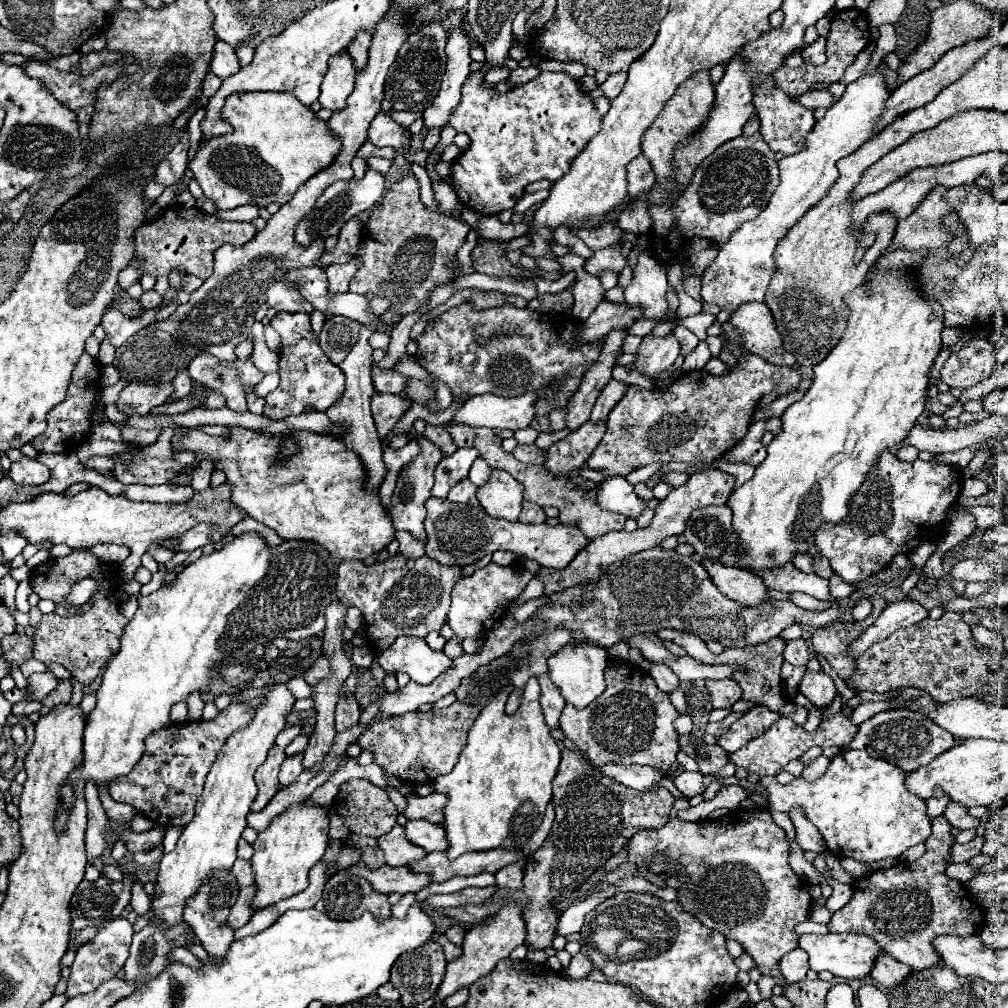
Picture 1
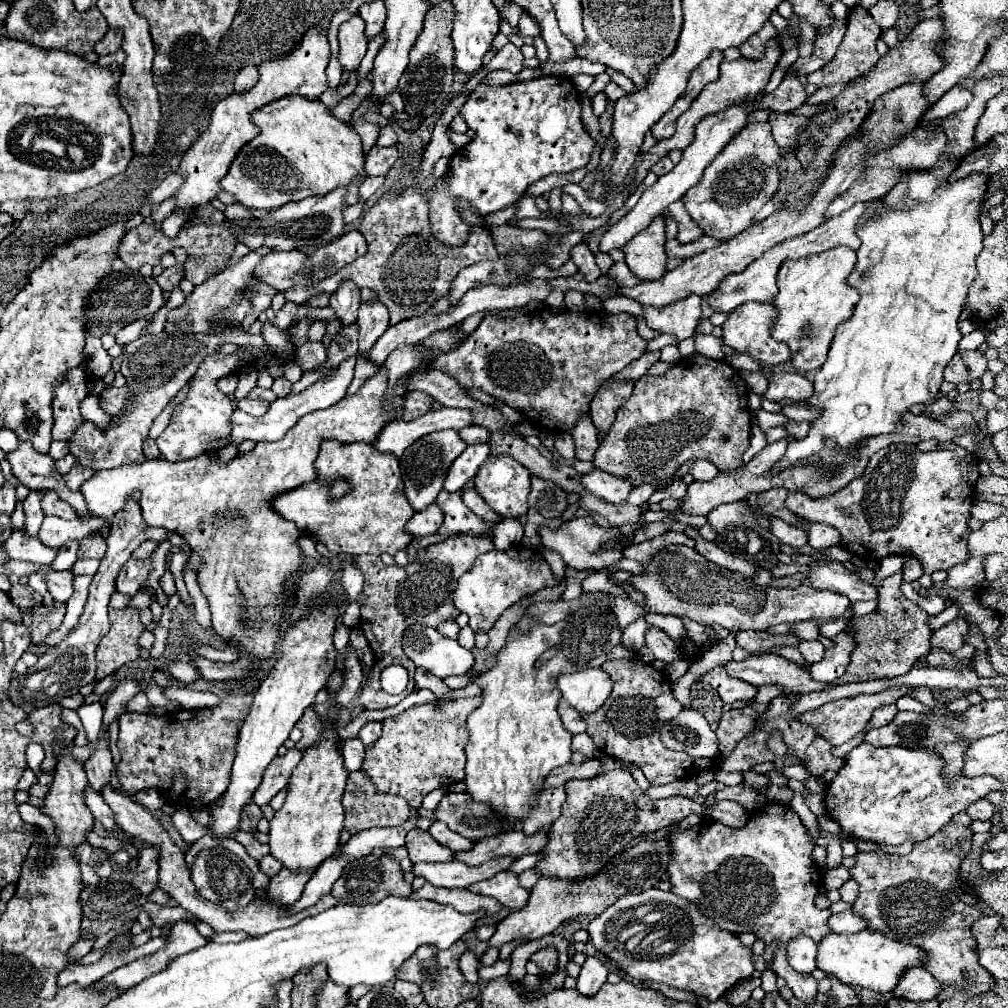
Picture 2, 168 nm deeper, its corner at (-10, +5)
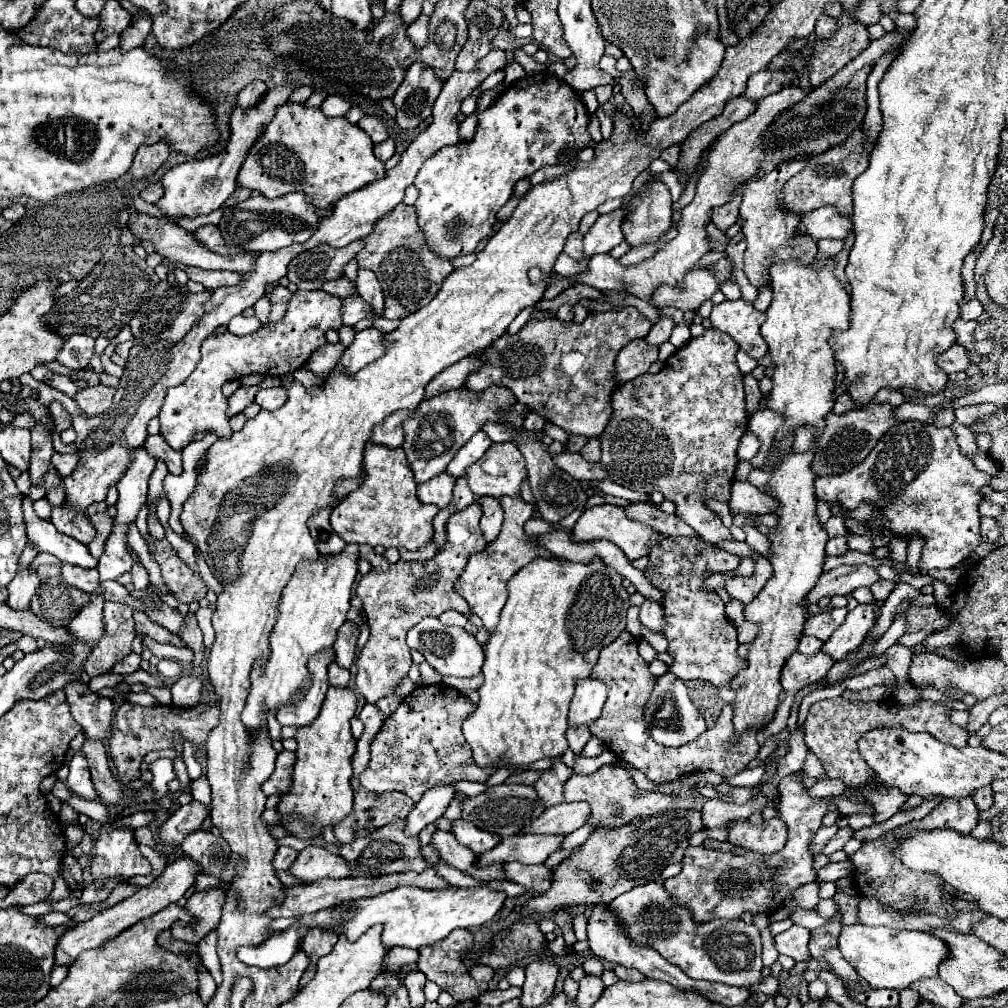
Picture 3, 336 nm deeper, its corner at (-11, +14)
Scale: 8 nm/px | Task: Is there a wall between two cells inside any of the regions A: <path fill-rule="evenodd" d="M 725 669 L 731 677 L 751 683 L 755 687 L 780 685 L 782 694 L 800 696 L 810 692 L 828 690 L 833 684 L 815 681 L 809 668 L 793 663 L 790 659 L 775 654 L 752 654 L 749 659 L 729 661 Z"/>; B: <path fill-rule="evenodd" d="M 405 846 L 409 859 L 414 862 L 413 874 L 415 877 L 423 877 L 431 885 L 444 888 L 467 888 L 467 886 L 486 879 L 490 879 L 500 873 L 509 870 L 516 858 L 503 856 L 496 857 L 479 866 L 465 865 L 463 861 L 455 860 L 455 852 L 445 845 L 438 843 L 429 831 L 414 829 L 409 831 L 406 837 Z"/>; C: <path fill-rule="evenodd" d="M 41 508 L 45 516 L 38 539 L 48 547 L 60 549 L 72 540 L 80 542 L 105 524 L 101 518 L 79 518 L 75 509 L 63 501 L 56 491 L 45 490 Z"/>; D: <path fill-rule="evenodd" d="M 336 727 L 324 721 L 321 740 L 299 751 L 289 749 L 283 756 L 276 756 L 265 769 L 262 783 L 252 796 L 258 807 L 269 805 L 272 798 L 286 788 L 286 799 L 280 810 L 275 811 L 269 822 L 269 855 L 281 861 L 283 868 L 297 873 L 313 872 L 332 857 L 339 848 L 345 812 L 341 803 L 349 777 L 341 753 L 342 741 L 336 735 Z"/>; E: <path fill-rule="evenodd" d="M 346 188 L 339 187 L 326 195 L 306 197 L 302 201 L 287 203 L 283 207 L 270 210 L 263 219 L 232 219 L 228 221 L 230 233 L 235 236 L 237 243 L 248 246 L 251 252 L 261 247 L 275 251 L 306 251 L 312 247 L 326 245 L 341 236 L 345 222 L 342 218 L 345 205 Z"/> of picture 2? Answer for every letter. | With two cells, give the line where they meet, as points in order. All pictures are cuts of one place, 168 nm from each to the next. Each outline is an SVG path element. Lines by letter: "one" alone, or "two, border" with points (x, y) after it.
A: one
B: two, border (454, 860), (446, 862), (421, 861), (414, 864)
C: two, border (45, 516), (55, 515), (66, 519), (79, 518)
D: two, border (303, 751), (300, 760), (287, 778), (285, 787)
E: one

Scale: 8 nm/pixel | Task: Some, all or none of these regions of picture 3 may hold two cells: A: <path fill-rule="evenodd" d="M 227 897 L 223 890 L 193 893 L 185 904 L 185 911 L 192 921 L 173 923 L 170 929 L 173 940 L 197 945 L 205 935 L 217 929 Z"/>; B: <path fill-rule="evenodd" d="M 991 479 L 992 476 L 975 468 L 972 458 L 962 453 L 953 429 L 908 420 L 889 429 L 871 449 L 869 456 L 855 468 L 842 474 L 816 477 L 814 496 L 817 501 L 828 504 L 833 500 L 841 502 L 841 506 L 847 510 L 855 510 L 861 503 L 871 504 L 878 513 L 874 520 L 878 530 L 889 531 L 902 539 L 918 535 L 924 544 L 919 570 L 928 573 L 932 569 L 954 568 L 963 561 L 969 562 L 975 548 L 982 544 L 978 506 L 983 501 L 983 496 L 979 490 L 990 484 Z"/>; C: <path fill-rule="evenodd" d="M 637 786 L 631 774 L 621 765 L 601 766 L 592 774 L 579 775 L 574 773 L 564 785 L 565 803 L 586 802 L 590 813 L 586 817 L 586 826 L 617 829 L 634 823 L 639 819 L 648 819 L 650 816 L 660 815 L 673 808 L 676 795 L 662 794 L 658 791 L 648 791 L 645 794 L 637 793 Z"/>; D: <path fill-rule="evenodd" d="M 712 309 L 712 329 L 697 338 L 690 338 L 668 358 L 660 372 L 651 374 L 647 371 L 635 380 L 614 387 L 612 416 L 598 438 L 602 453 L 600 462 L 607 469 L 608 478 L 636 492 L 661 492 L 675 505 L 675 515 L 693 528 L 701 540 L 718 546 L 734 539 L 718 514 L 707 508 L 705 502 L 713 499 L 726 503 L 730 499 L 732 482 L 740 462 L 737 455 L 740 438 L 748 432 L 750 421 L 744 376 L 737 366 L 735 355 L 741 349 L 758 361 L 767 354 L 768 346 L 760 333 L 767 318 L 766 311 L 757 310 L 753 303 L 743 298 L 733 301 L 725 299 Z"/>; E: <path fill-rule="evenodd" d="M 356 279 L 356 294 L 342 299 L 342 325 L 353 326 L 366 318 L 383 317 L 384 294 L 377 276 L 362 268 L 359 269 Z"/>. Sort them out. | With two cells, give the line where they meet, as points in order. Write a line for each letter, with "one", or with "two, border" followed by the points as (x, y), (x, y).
A: one
B: one
C: one
D: two, border (712, 329), (714, 328), (727, 334), (739, 348)
E: two, border (356, 294), (369, 306), (374, 317)

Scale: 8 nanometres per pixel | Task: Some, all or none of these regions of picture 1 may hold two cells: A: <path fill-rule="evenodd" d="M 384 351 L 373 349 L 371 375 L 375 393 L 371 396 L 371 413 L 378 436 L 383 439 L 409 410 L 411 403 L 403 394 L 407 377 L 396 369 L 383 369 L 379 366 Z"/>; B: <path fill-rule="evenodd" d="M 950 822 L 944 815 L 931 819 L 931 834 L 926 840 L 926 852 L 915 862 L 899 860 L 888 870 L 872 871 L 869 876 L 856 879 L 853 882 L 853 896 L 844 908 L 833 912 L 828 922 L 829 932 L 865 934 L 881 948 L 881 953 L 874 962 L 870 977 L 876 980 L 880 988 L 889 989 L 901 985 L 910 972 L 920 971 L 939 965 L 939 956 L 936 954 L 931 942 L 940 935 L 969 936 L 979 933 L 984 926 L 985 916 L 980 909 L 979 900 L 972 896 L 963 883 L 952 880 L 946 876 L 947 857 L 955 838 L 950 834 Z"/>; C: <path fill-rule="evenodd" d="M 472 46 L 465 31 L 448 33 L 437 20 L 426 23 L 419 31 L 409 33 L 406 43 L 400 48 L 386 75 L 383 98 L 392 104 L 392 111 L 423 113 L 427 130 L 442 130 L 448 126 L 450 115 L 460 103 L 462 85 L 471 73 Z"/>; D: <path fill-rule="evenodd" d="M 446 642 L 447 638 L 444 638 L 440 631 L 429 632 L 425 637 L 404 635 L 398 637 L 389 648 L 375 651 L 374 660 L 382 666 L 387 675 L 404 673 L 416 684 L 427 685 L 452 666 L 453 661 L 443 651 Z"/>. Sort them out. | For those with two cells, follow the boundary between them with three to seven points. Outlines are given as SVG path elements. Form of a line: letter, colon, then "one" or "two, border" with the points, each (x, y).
A: two, border (375, 392), (389, 393), (402, 394)
B: two, border (881, 951), (884, 950), (891, 957), (902, 961), (912, 971)
C: two, border (449, 33), (444, 47), (446, 60), (441, 82), (433, 100), (423, 112)
D: two, border (425, 637), (424, 640), (431, 647), (442, 651)

